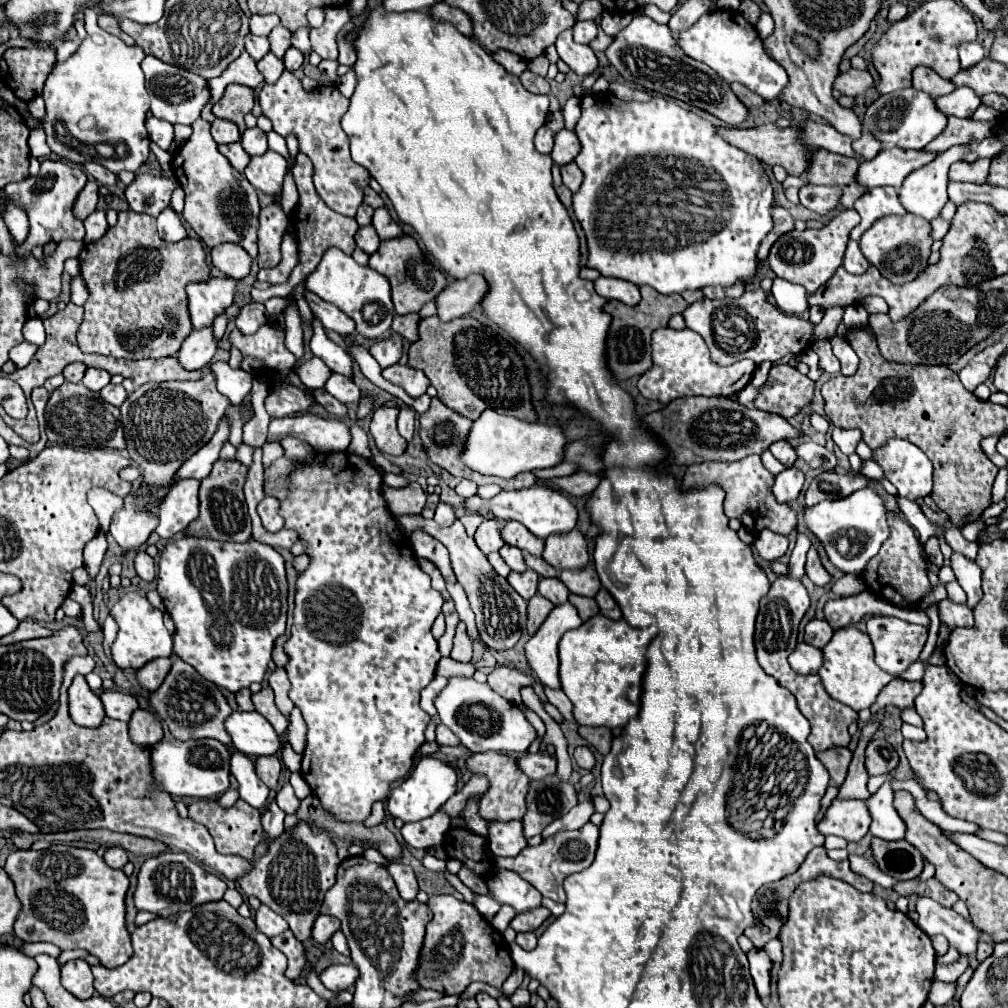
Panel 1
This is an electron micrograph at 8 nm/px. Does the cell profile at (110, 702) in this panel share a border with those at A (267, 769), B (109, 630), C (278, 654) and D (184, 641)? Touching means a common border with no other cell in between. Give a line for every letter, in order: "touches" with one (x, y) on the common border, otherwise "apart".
A: apart
B: apart
C: apart
D: apart

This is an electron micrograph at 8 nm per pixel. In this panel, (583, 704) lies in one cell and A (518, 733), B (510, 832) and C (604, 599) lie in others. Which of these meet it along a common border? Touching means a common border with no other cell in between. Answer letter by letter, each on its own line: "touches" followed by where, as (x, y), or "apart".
A: apart
B: apart
C: touches (610, 617)

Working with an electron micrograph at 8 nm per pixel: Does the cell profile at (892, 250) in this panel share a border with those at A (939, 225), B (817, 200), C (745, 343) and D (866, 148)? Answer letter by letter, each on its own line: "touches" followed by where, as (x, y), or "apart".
A: touches (931, 230)
B: apart
C: apart
D: apart

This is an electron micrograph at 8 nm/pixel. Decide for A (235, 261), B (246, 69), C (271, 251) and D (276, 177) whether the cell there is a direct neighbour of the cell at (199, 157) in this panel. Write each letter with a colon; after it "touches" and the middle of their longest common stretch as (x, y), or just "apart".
A: touches (235, 243)
B: touches (205, 120)
C: touches (256, 232)
D: touches (248, 181)

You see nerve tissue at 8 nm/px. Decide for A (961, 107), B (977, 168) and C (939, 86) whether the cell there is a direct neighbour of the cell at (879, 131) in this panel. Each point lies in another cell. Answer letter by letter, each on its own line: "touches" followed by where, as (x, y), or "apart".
A: touches (940, 109)
B: apart
C: touches (924, 91)

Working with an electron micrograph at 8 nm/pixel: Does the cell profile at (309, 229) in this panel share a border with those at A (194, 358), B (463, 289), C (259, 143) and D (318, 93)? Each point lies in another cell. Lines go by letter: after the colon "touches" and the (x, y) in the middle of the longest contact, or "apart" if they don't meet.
A: apart
B: apart
C: apart
D: touches (317, 192)

